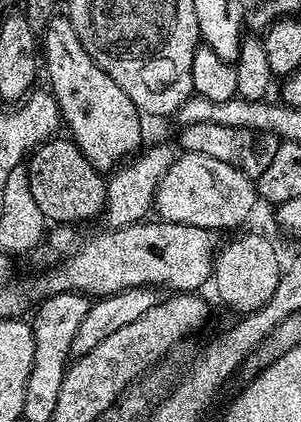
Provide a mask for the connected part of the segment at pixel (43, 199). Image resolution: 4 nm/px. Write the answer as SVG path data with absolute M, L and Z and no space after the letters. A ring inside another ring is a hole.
M62 135L42 142L29 154L26 169L32 196L47 222L74 227L77 221L90 221L93 217L103 216L107 178L96 167L92 167L92 163L88 163L84 151L80 151L76 142Z

